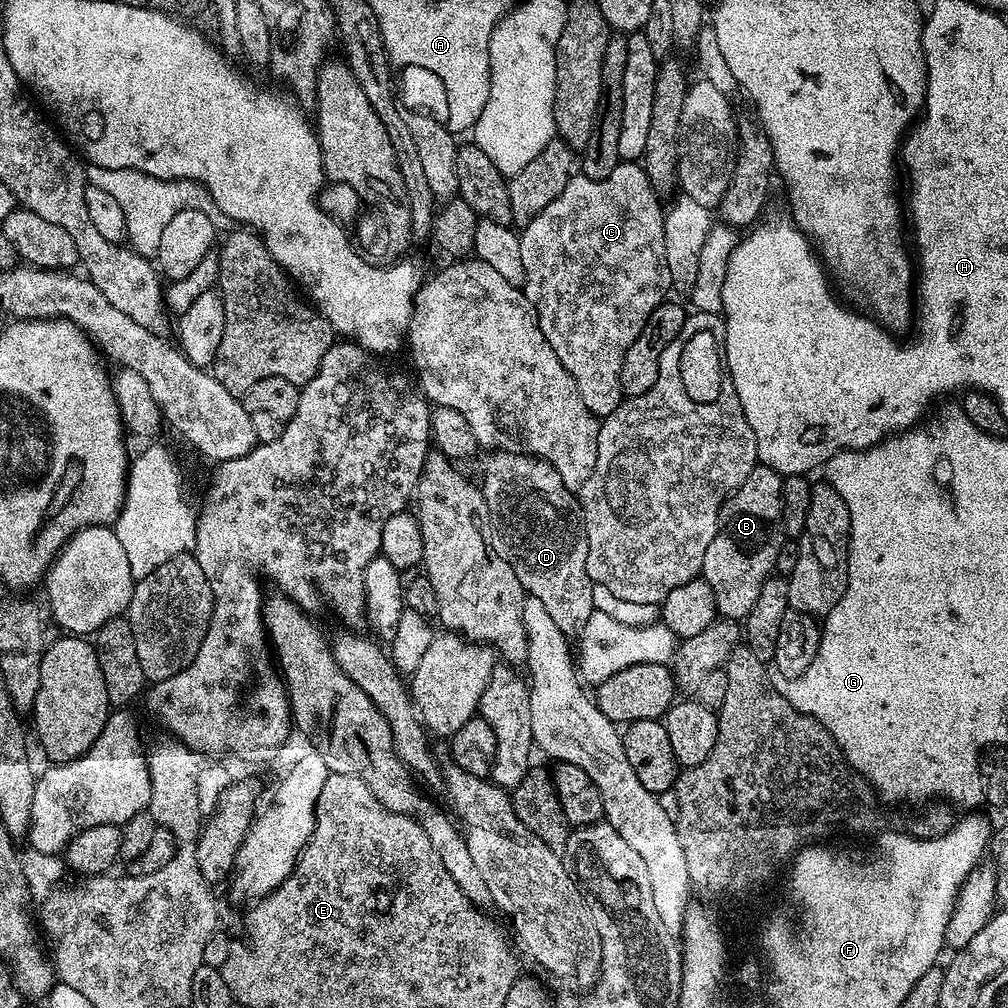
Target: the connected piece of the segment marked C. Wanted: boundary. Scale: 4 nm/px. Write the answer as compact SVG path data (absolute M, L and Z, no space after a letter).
M622 162L605 180L591 180L583 174L574 174L570 182L566 182L566 190L562 190L562 194L558 194L558 198L554 198L554 202L550 202L550 206L546 206L546 210L538 214L538 218L523 225L519 233L522 270L524 271L522 287L526 298L530 298L530 302L536 308L536 313L540 315L540 329L542 334L546 334L546 342L550 342L554 354L558 354L558 362L562 362L570 378L574 378L574 386L578 386L578 394L582 394L582 402L586 402L588 409L597 418L610 415L619 406L621 400L625 399L620 379L626 350L630 350L634 338L642 334L650 314L660 304L665 303L667 296L664 295L672 288L670 270L667 269L666 238L664 237L665 209L660 208L659 199L661 200L661 197L652 187L650 178L644 173L643 167L636 162Z

